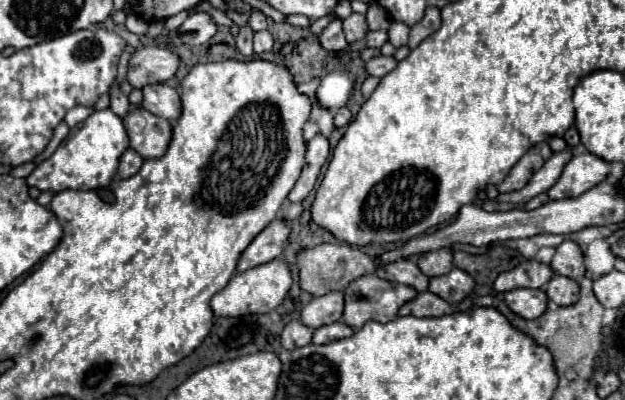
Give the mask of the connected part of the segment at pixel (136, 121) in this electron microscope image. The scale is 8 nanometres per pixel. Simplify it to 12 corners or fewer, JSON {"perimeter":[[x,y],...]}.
{"perimeter":[[135,106],[123,118],[145,160],[167,152],[173,128]]}

